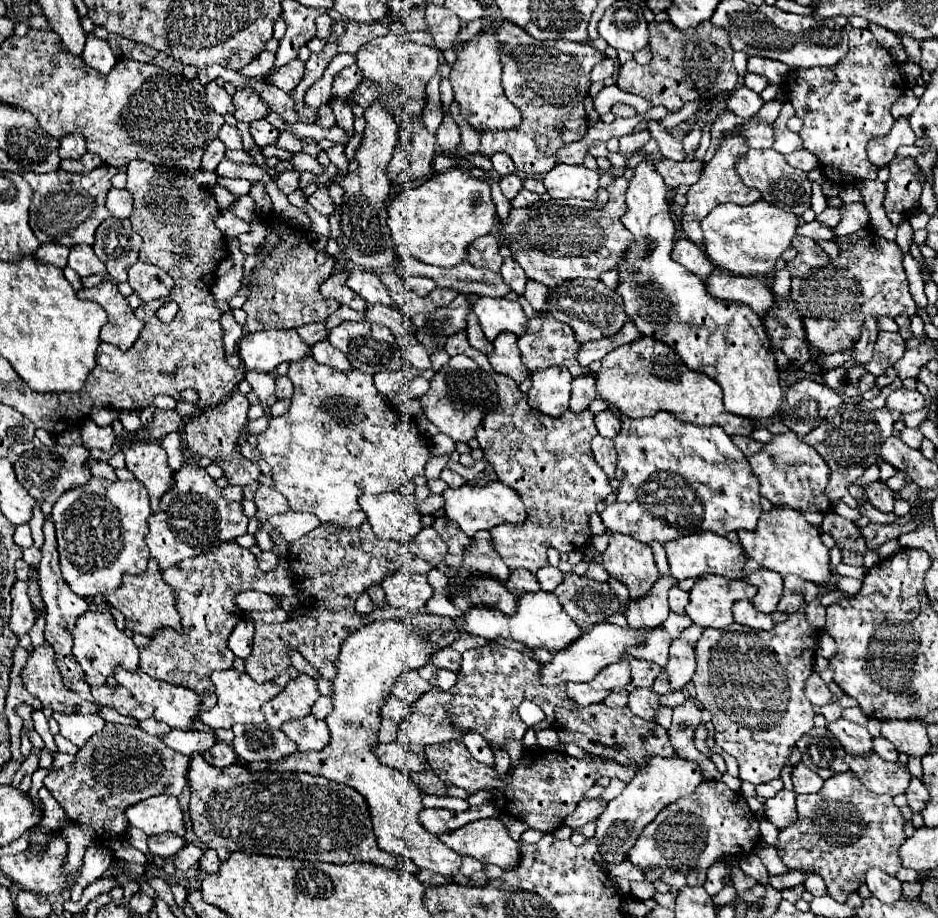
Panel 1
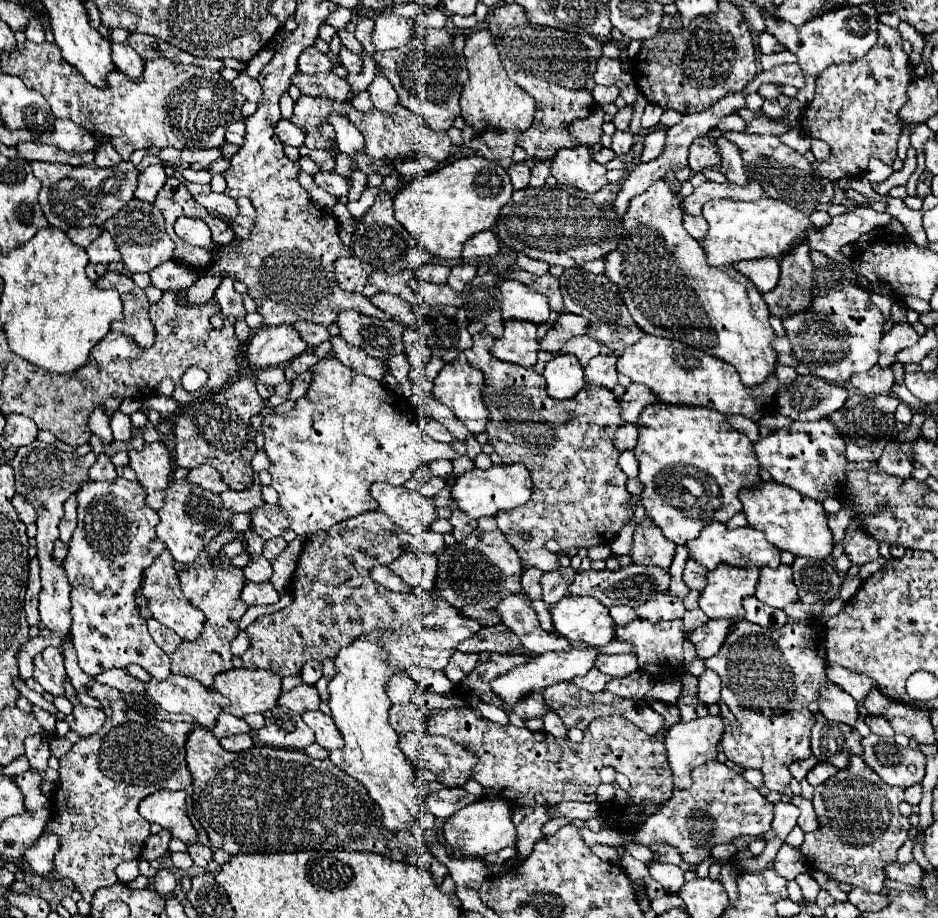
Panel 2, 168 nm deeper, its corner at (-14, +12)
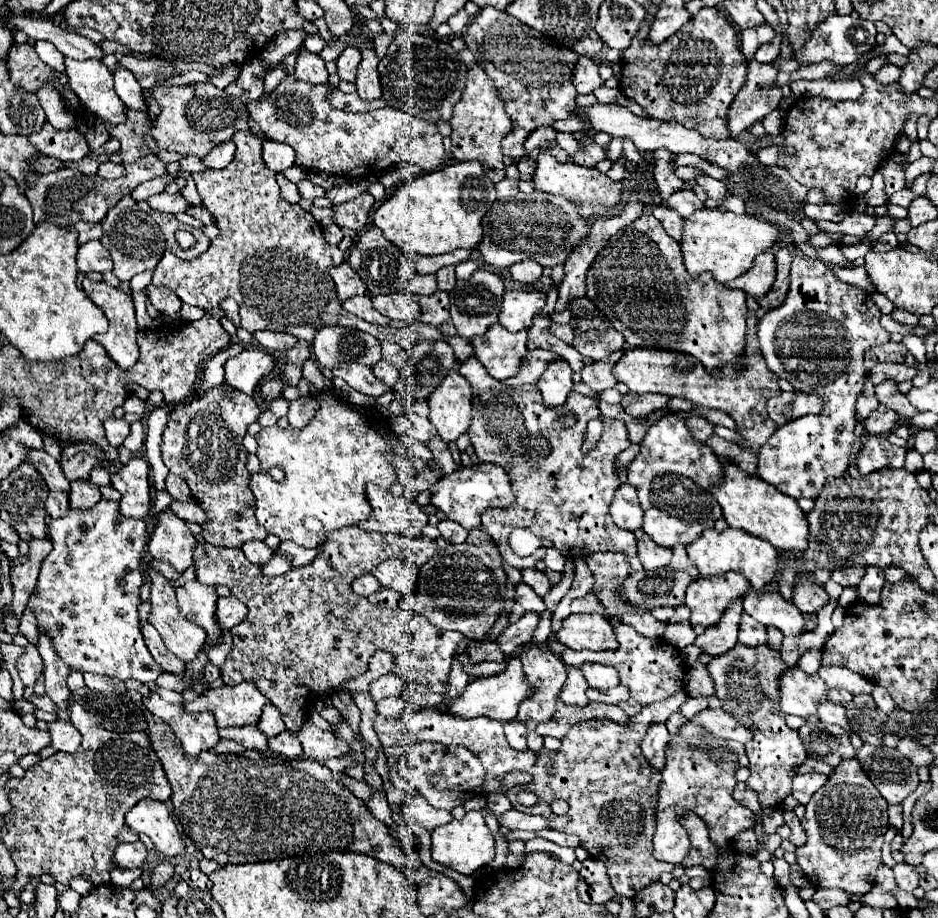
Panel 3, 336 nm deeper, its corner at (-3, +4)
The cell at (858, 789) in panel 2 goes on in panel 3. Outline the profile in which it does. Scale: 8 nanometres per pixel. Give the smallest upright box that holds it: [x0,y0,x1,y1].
[795,758,889,894]

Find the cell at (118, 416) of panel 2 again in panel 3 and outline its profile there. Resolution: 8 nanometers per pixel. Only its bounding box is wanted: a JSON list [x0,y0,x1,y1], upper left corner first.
[105,418,129,448]

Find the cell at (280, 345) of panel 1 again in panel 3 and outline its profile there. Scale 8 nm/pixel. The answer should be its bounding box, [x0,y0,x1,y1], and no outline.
[223,348,275,396]

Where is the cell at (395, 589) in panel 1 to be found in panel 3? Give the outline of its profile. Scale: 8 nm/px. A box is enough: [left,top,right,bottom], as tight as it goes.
[371,558,419,596]

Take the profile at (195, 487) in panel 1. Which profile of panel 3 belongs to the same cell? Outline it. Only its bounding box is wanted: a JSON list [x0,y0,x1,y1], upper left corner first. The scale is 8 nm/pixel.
[147,510,195,572]

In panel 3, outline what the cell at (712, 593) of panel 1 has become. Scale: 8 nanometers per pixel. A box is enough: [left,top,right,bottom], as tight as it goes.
[685,572,749,634]

